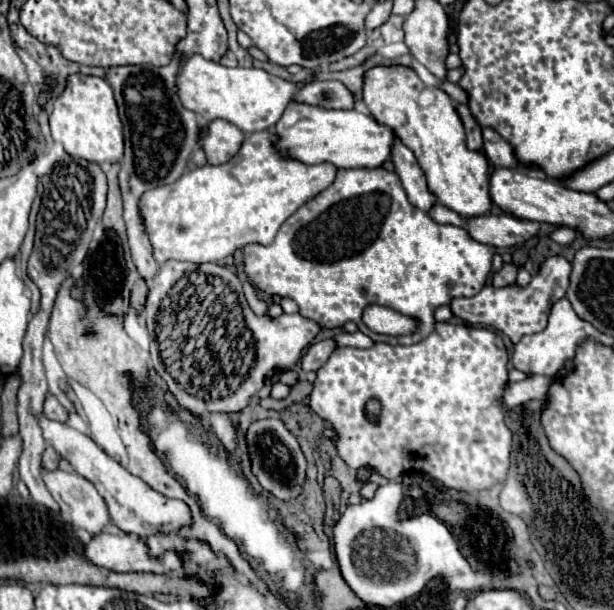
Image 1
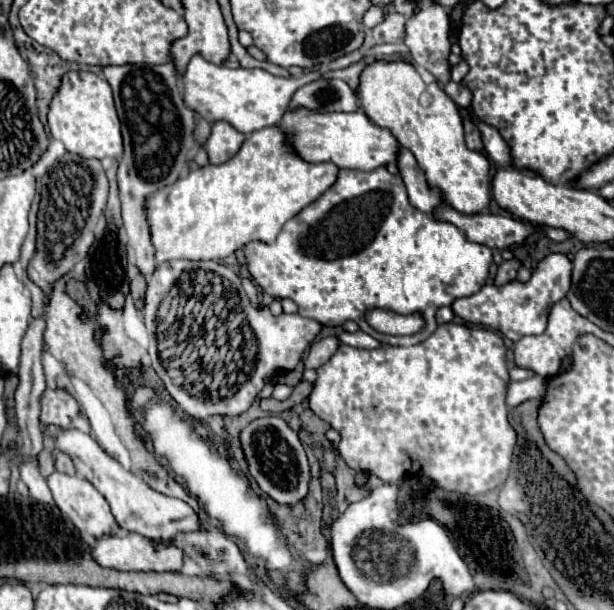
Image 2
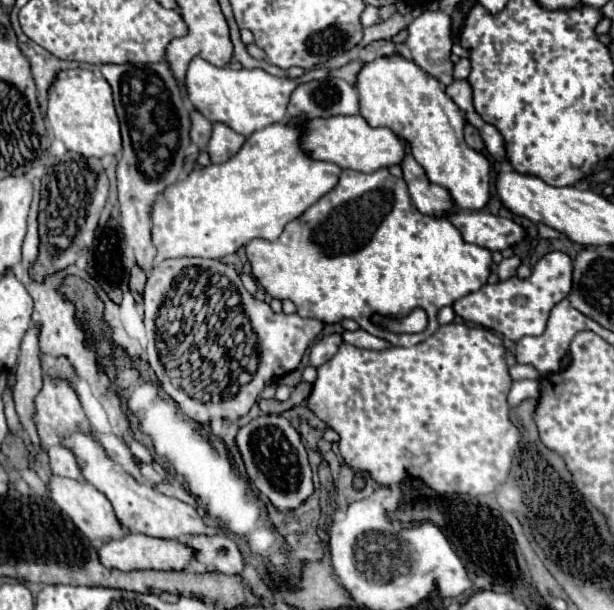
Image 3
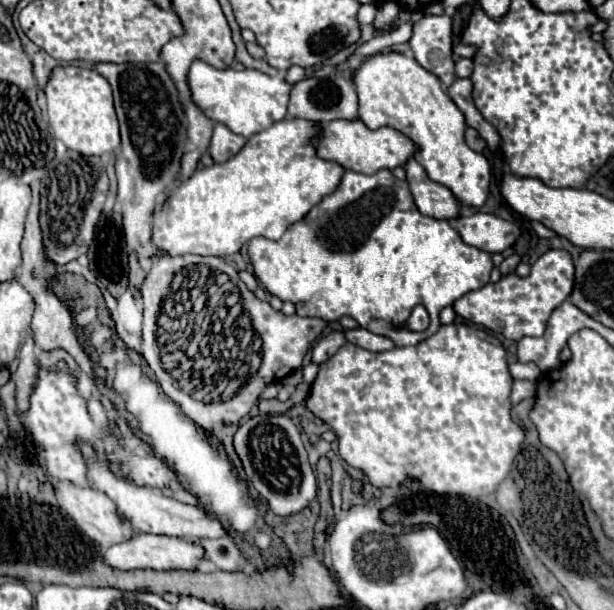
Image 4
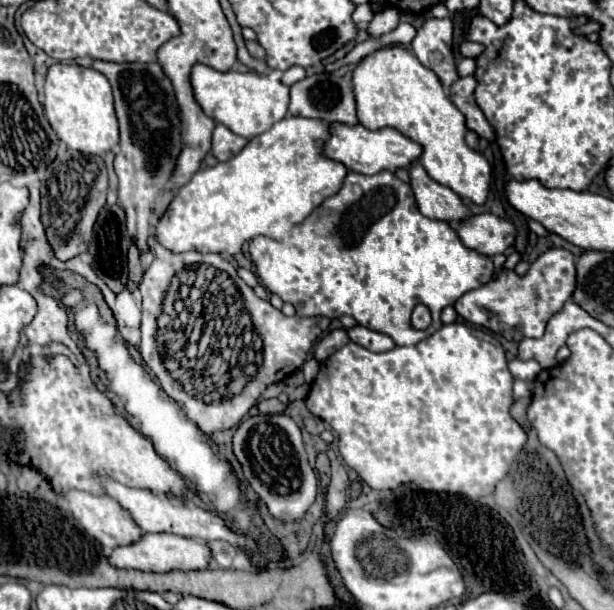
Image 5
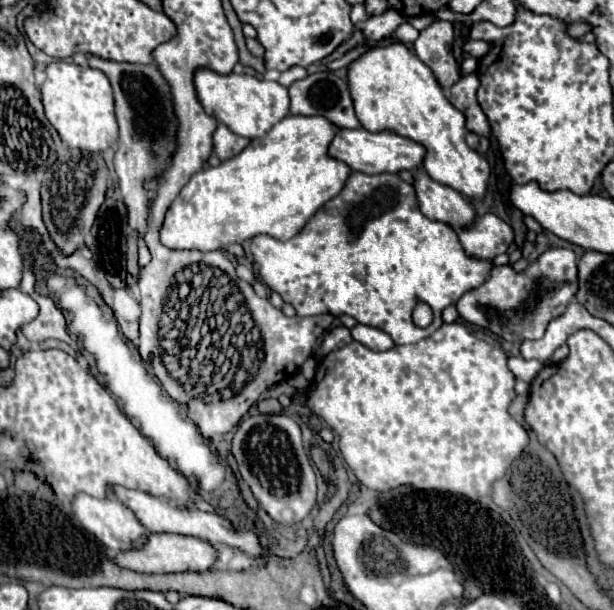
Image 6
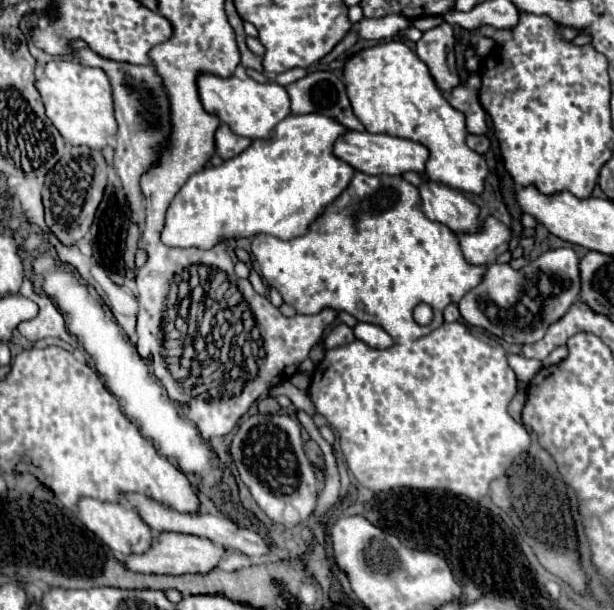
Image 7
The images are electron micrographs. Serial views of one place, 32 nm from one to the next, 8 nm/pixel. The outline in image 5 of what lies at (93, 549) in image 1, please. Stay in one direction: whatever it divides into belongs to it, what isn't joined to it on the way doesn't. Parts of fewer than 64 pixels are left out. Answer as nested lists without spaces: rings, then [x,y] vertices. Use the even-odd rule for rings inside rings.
[[[144,534],[138,542],[130,546],[116,548],[110,554],[110,564],[118,568],[132,568],[140,572],[172,572],[172,570],[204,570],[212,560],[212,550],[198,540],[188,540],[184,536],[156,536]]]

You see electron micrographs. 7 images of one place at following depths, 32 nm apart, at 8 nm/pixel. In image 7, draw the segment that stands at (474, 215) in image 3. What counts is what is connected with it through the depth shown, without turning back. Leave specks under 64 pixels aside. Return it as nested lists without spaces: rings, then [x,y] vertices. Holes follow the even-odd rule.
[[[496,218],[484,220],[484,230],[478,234],[460,234],[460,248],[468,264],[486,266],[496,262],[496,258],[508,248],[510,228],[506,228]]]

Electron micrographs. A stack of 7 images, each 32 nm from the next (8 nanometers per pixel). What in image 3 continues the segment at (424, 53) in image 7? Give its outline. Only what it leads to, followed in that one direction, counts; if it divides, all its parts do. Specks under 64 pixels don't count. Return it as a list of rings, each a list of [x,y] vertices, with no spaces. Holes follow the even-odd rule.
[[[442,10],[422,12],[408,24],[408,32],[406,44],[412,50],[414,62],[444,86],[452,84],[454,64],[450,60],[450,16]]]

